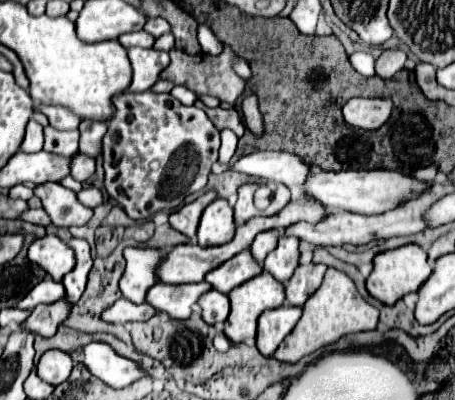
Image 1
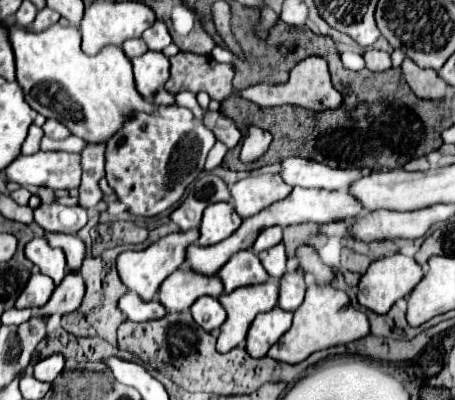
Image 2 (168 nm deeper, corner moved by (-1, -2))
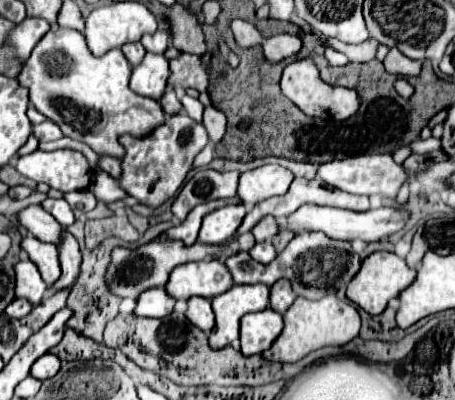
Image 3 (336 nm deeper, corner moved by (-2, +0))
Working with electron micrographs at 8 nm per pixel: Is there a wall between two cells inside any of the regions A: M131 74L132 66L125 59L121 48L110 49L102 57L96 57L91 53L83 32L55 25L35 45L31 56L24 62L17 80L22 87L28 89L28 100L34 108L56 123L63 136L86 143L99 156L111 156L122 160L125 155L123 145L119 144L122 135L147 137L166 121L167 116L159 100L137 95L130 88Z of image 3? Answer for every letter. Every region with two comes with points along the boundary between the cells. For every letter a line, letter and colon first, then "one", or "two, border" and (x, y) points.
A: one

